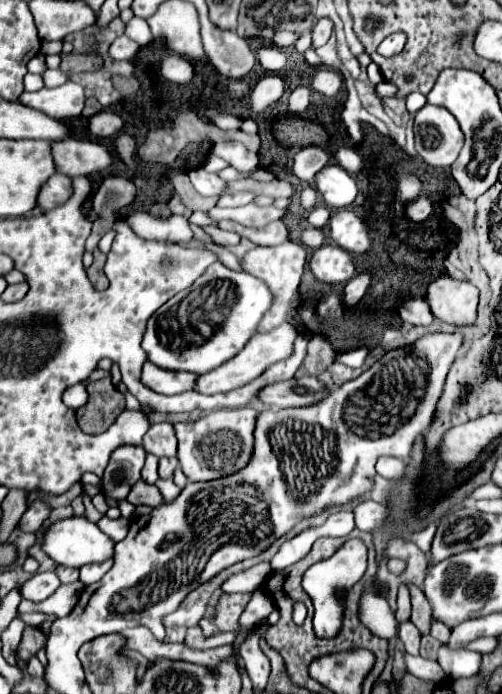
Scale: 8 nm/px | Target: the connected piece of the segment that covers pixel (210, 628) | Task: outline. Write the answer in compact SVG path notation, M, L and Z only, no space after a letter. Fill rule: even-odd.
M222 594L220 602L216 604L216 616L212 620L208 620L208 618L200 620L204 638L210 638L220 632L238 634L240 632L238 618L240 618L242 610L246 608L246 604L250 602L250 596L252 594Z

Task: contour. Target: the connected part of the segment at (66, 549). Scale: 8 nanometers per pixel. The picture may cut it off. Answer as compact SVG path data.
M78 516L56 520L54 524L50 524L50 528L40 538L40 548L56 564L70 566L70 568L80 568L90 562L102 562L114 554L114 542L94 522Z

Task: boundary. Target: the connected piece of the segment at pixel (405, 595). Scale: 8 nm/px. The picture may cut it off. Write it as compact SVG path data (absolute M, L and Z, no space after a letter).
M402 586L400 592L398 592L398 610L396 610L396 618L398 618L398 622L410 620L410 592L408 592L406 586Z

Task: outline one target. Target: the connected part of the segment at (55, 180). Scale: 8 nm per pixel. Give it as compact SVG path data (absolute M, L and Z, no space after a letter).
M54 174L50 176L50 180L46 180L38 192L38 208L42 210L52 210L56 208L58 204L62 204L70 192L72 192L72 186L70 186L70 178L64 176L64 174Z

